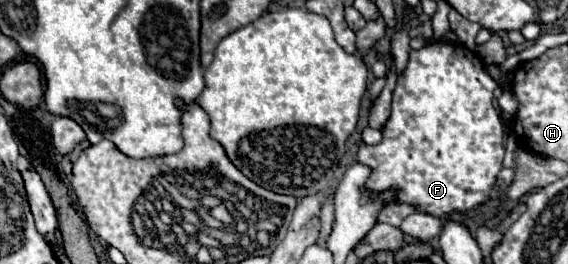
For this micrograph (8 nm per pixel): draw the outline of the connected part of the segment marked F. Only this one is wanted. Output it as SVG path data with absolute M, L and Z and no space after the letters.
M432 41L418 51L412 49L408 65L400 73L396 89L392 93L392 113L390 113L390 119L386 121L386 125L382 127L382 141L378 145L360 145L360 149L358 149L358 163L368 165L372 169L372 173L366 181L366 189L372 193L382 193L382 191L388 191L394 187L396 203L408 203L416 211L428 213L428 215L438 217L438 219L448 219L452 213L464 213L464 211L472 211L472 209L484 205L490 199L488 195L496 183L498 173L502 171L502 159L506 153L506 149L504 149L504 125L502 125L500 113L494 107L494 89L496 89L496 81L490 79L490 75L484 71L480 61L466 49L460 49L460 47L444 43L444 41Z

